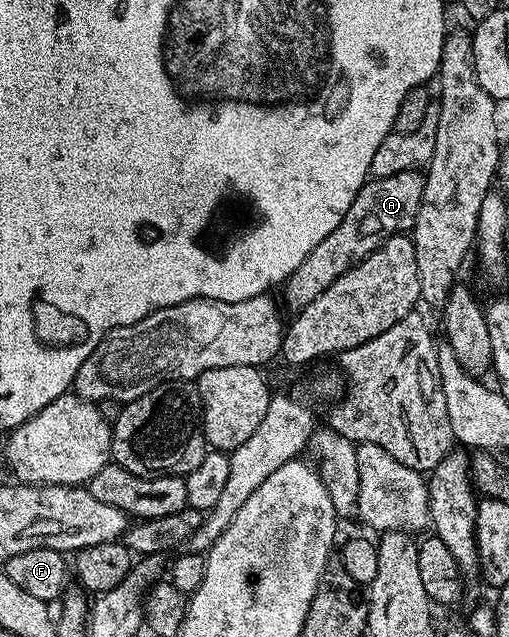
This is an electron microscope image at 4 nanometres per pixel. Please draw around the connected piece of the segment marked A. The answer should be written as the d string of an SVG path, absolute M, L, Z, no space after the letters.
M418 170L402 171L397 175L385 178L372 178L364 183L354 198L353 204L341 219L341 225L297 265L297 269L290 275L286 283L282 284L282 302L287 302L286 310L297 313L309 305L309 301L317 301L337 277L341 277L349 269L353 269L365 257L382 245L387 239L394 235L410 232L414 228L416 215L420 209L421 197L424 195L425 177Z

